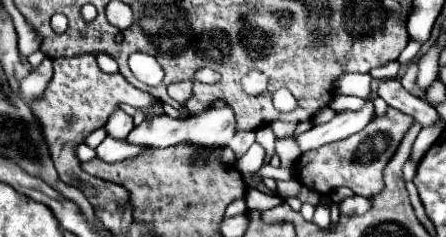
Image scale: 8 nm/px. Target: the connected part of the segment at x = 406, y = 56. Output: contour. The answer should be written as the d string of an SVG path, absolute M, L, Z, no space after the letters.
M410 41L408 45L406 45L406 49L400 53L400 57L398 57L398 61L402 63L402 65L406 65L406 63L410 63L416 55L418 55L418 51L420 51L420 47L422 47L422 43L418 43L418 41Z

